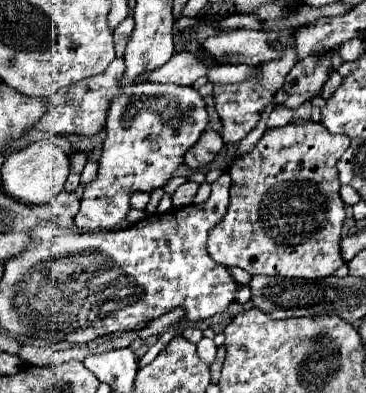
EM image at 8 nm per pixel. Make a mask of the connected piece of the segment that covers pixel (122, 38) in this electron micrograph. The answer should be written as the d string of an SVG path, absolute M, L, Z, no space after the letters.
M127 16L127 18L115 28L115 52L117 52L119 58L123 58L123 52L125 52L125 46L127 46L129 36L131 36L131 32L133 32L133 26L135 26L133 16Z

